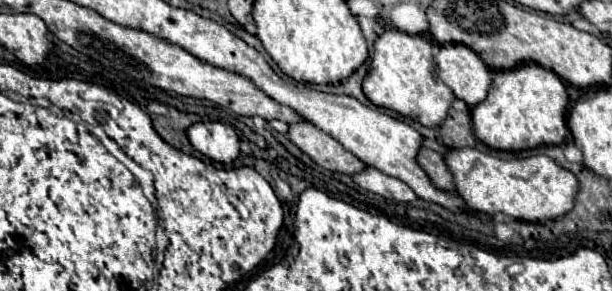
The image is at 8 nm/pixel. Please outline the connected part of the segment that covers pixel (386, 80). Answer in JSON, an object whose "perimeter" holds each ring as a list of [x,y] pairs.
{"perimeter":[[[387,30],[375,40],[373,60],[363,80],[363,92],[375,106],[395,110],[423,126],[439,126],[455,100],[449,86],[437,80],[433,44],[425,36],[411,36],[399,30]]]}

